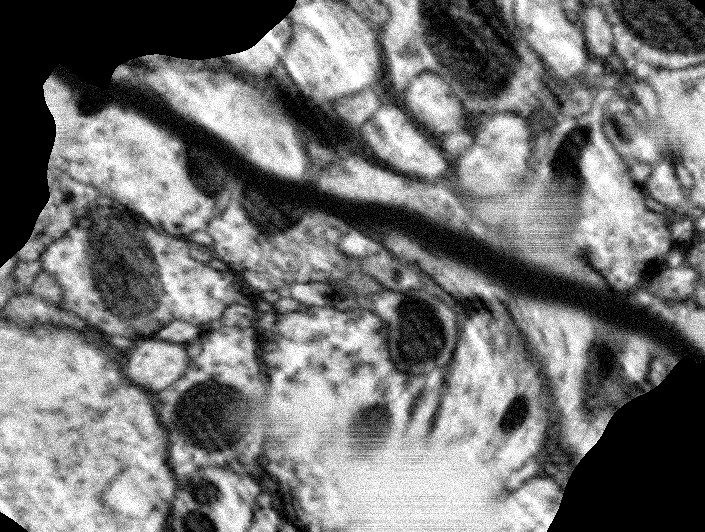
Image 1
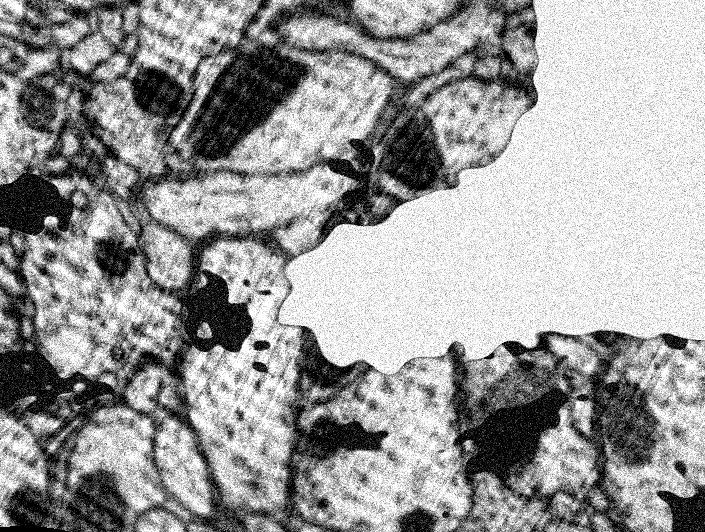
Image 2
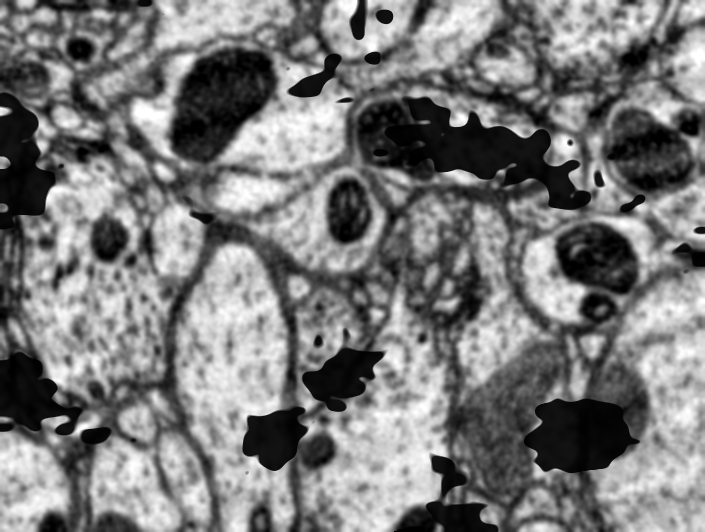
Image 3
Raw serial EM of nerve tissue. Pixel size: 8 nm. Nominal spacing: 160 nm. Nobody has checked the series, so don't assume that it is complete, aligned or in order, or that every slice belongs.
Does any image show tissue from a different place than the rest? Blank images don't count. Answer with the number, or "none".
none

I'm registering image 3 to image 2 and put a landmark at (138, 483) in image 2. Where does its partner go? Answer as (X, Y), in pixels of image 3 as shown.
(164, 510)

